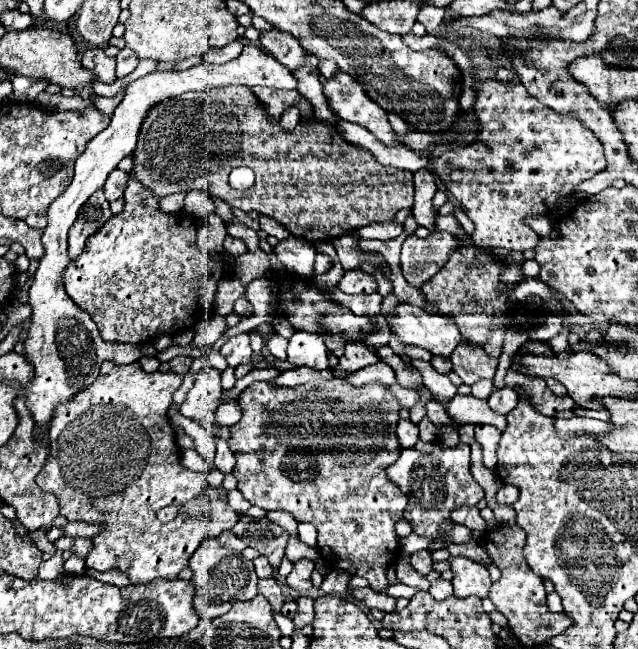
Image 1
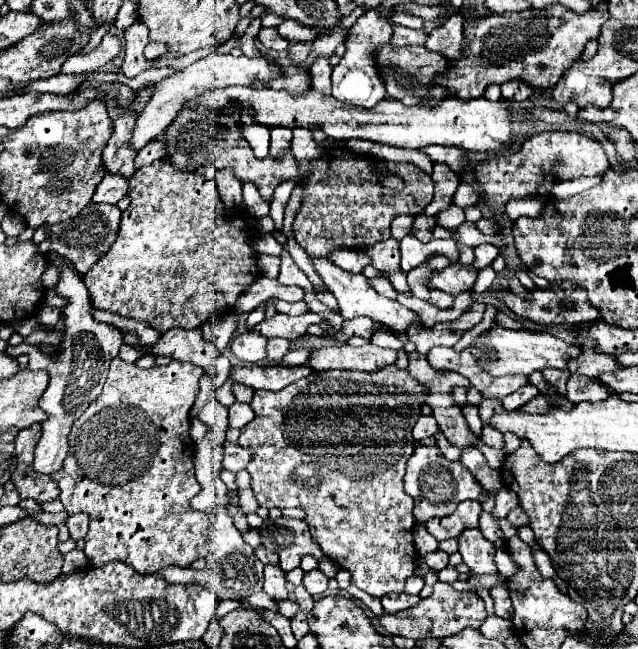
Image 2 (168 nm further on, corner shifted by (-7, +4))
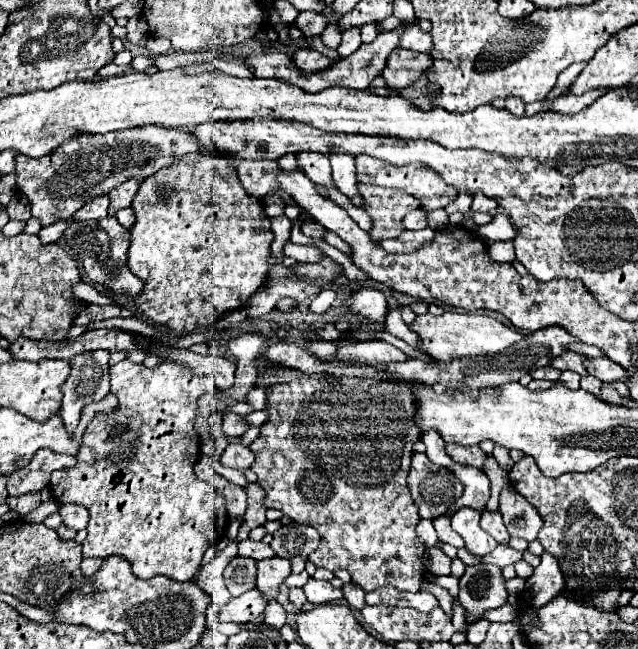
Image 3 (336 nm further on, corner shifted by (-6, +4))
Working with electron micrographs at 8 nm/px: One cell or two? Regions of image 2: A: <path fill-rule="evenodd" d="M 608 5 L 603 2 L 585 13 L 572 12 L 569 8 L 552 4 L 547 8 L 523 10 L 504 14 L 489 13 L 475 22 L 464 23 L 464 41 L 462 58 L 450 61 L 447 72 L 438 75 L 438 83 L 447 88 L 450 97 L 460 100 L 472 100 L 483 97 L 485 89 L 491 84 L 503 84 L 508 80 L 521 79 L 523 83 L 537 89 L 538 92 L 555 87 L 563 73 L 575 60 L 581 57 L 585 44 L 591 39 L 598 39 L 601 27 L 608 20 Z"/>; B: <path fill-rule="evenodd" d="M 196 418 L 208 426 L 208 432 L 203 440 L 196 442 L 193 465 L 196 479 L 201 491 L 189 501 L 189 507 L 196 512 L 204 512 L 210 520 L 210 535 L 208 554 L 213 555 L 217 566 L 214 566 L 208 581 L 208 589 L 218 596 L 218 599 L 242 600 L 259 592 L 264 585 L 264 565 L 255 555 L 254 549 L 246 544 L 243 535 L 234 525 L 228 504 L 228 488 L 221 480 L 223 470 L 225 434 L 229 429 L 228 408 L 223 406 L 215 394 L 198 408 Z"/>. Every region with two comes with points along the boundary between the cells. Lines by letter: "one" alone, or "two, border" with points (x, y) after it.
A: one
B: one

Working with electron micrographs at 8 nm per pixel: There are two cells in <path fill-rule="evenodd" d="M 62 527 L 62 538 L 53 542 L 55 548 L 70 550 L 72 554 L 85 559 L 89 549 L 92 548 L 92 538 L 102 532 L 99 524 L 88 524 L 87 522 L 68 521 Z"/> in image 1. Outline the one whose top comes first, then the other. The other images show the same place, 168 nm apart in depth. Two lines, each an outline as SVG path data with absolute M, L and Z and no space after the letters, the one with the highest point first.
M68 521L62 527L63 535L68 537L86 537L94 538L96 534L102 532L102 526L99 524L88 524L87 522Z
M62 535L62 538L58 538L53 544L55 548L63 551L70 550L72 554L78 555L82 559L88 556L88 551L92 548L92 540L86 537L68 537Z

